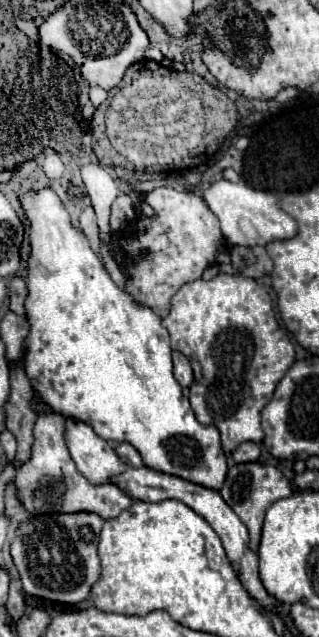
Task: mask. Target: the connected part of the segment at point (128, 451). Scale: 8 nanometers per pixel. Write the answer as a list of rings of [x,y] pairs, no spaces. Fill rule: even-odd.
[[[120,444],[118,448],[116,448],[116,454],[118,454],[118,458],[124,462],[124,464],[128,464],[128,466],[132,466],[132,468],[140,468],[142,466],[142,458],[140,458],[140,454],[134,450],[134,446],[132,444]]]

